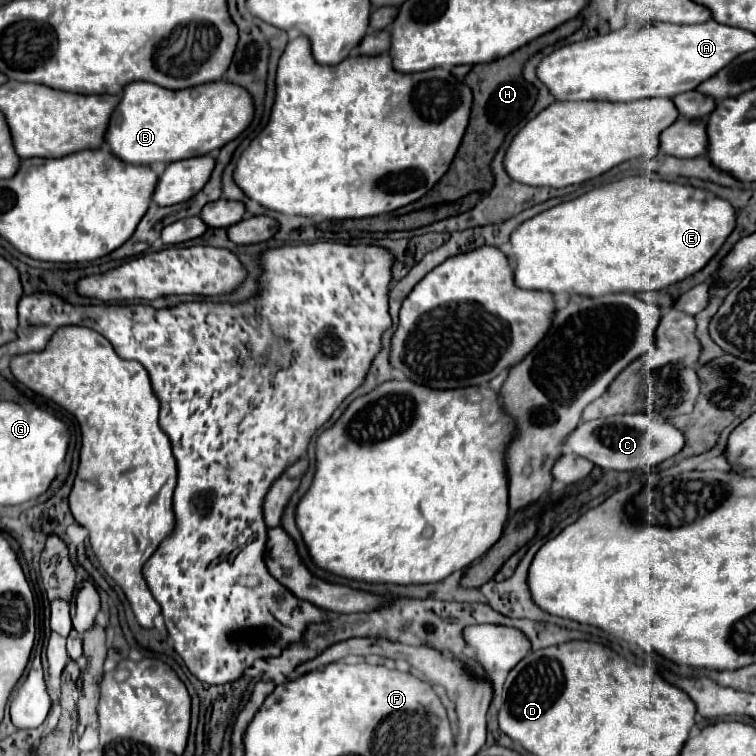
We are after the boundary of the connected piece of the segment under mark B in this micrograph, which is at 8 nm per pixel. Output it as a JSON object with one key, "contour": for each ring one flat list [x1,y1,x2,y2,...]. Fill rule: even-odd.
{"contour":[[129,82,119,98,117,108,111,114,105,144,109,150,127,164,151,164,151,162,175,162,183,158,211,154,237,138,253,120,253,100,247,90,229,82,209,82,185,90,167,90,151,82]]}

